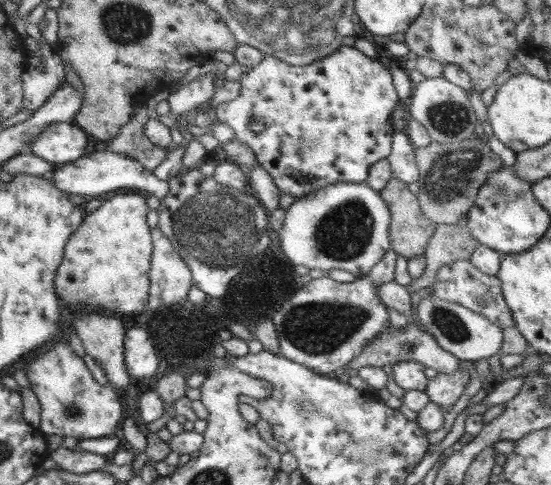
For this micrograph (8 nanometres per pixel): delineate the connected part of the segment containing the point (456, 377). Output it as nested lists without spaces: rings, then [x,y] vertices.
[[[460,369],[450,374],[438,373],[433,378],[428,379],[425,391],[431,402],[452,408],[465,391],[469,377],[471,375],[467,369]]]

